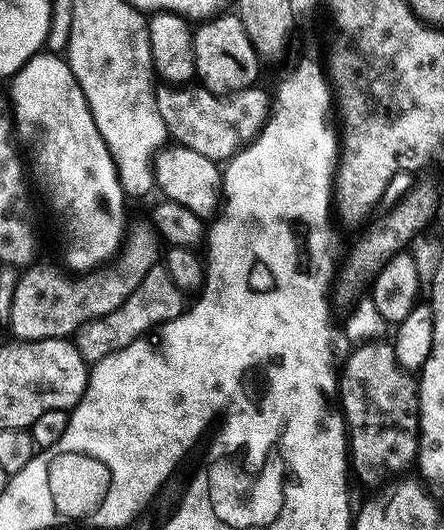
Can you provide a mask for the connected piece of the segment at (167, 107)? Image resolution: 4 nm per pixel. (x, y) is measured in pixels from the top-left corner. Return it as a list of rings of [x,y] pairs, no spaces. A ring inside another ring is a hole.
[[[162,83],[155,88],[156,106],[169,136],[179,145],[222,163],[260,133],[267,121],[268,95],[252,86],[227,94],[210,92],[198,83]]]

